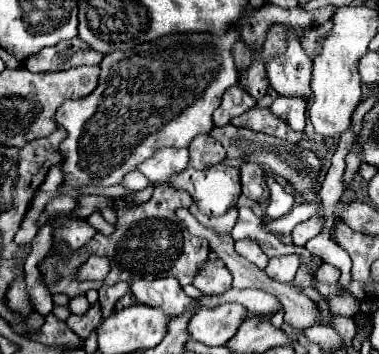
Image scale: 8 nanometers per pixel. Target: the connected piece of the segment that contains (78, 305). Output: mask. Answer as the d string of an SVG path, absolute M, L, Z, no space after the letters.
M80 295L71 298L68 307L73 314L83 314L89 309L90 304L85 295Z

